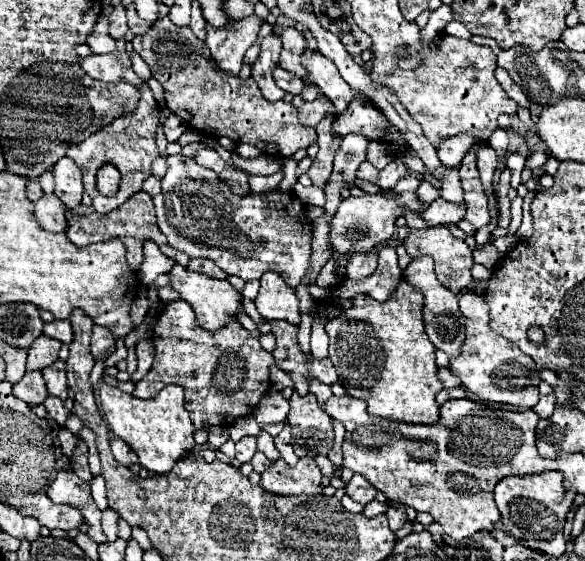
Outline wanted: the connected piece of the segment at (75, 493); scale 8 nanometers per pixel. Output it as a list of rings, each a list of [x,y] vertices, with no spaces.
[[[63,469],[57,473],[57,479],[47,489],[47,495],[53,503],[67,503],[77,507],[83,515],[83,521],[89,525],[87,535],[95,539],[95,543],[109,543],[101,531],[101,511],[91,499],[89,483],[79,479],[73,469]]]

